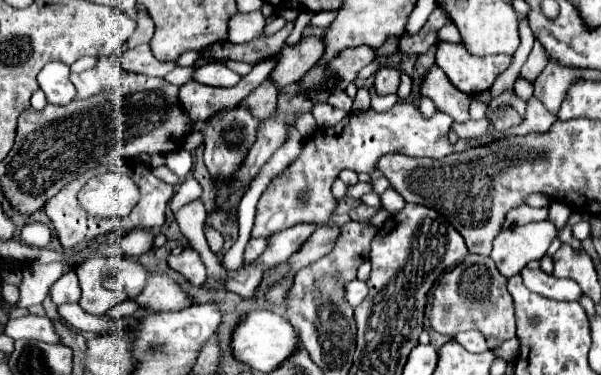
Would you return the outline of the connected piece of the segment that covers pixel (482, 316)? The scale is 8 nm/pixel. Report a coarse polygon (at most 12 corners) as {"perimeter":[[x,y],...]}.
{"perimeter":[[466,255],[432,289],[428,327],[514,337],[514,303],[490,257]]}

